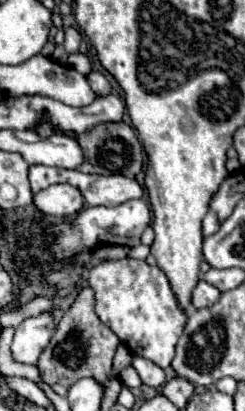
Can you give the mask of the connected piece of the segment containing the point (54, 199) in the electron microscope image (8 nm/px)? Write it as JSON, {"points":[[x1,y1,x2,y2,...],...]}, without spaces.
{"points":[[54,184,34,194,34,204,50,216,72,216,84,208,84,198,70,184]]}

